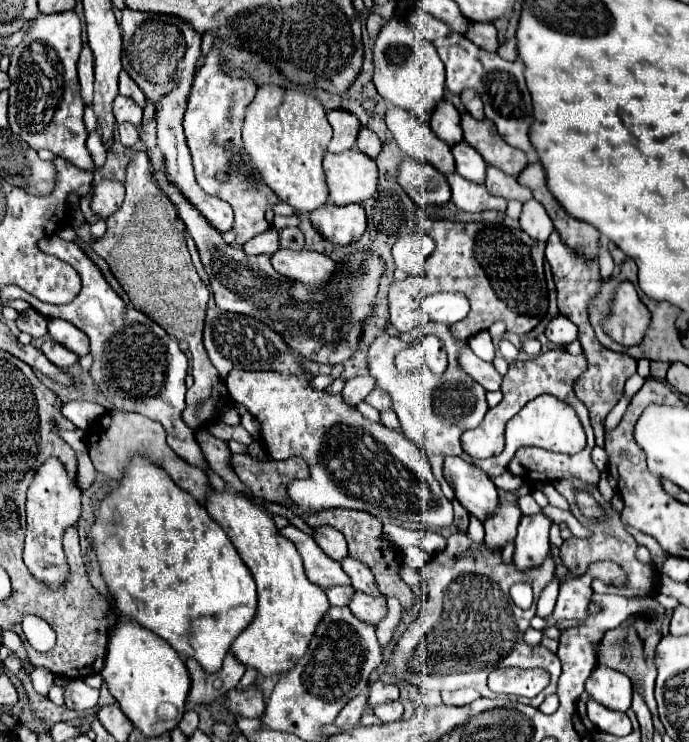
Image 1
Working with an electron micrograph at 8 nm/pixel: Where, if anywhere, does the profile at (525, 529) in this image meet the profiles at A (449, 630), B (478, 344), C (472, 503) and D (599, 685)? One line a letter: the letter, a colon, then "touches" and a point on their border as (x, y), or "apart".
A: touches (529, 569)
B: apart
C: apart
D: apart

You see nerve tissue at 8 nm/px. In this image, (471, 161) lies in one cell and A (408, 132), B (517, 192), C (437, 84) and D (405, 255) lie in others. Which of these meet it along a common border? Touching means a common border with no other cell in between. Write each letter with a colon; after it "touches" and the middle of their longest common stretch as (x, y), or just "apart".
A: touches (453, 158)
B: touches (485, 174)
C: apart
D: apart

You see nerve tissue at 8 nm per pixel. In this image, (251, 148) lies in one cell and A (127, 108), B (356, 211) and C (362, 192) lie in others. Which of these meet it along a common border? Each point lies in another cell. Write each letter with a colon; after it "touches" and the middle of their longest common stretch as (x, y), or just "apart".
A: apart
B: touches (318, 207)
C: touches (325, 176)

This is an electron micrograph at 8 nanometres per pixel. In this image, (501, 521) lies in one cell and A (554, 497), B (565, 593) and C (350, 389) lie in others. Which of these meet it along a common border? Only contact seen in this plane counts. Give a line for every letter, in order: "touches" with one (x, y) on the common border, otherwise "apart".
A: apart
B: apart
C: apart

